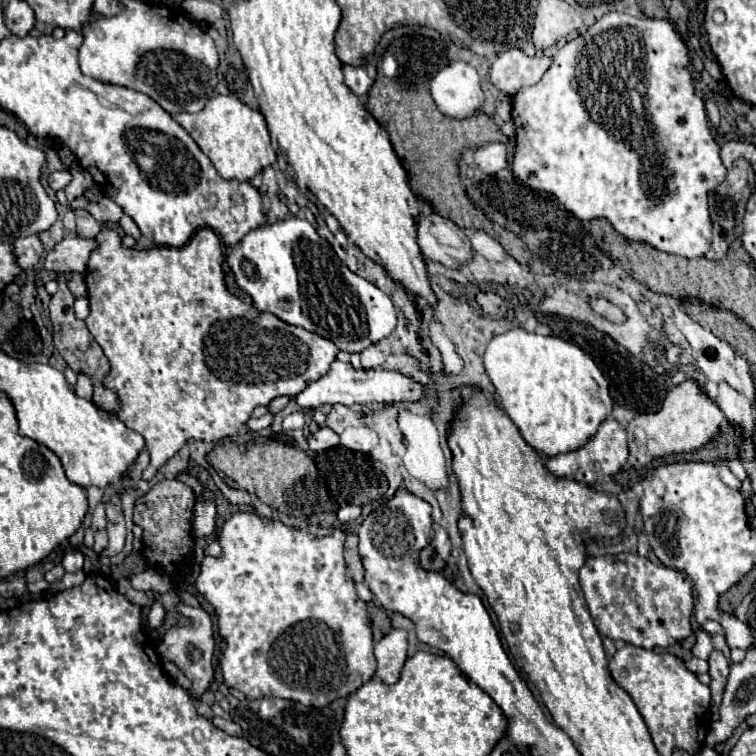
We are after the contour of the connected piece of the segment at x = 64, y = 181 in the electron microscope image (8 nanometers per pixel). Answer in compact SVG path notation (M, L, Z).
M67 170L51 172L51 174L49 174L49 178L47 178L47 182L49 182L49 188L53 188L53 190L57 192L57 190L65 188L65 186L71 182L71 174L69 174Z

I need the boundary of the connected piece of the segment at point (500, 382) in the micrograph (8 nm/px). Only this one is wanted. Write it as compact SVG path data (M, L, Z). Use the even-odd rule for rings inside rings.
M513 328L487 344L485 370L523 440L545 456L581 448L611 414L609 384L597 364L577 344L561 338Z

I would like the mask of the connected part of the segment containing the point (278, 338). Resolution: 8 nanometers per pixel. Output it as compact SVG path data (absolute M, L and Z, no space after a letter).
M103 226L103 230L97 236L97 250L91 254L87 272L85 272L85 284L87 284L87 296L91 302L91 314L85 318L85 324L89 328L89 332L93 334L93 338L97 340L97 344L103 348L105 356L111 362L111 372L105 380L107 388L115 390L119 400L121 400L121 410L119 410L119 420L139 432L145 442L147 442L147 450L151 454L151 464L143 470L141 478L143 480L151 480L157 472L159 466L163 466L187 440L195 438L195 440L203 440L203 442L215 442L219 438L231 436L231 434L245 434L245 422L251 418L251 412L255 406L267 406L273 398L287 394L287 396L295 396L299 394L303 388L307 388L307 384L319 380L321 376L325 376L329 372L331 362L337 358L339 348L331 342L325 340L313 332L307 332L305 328L299 326L291 326L285 324L283 320L279 320L277 316L265 314L265 312L257 312L251 304L245 304L243 300L239 300L237 296L229 294L225 288L225 280L223 280L223 250L221 250L221 240L217 238L217 234L209 228L201 228L193 234L193 238L181 246L175 248L165 245L154 246L151 250L133 250L133 248L125 248L121 246L121 236L119 232L115 232L109 226Z

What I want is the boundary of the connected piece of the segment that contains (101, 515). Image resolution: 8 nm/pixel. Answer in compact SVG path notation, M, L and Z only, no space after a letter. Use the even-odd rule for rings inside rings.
M99 502L95 512L93 512L93 518L91 518L91 528L93 530L99 530L99 528L105 528L107 524L107 518L105 518L105 504Z

